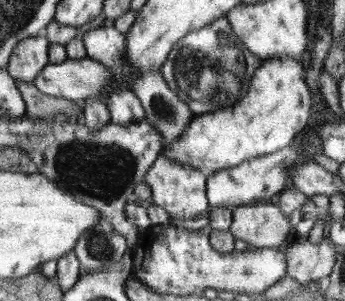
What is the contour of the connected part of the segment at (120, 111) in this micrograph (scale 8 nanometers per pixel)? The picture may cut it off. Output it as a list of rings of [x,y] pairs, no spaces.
[[[132,89],[112,94],[106,103],[112,116],[112,124],[130,126],[141,123],[146,118],[146,109]]]

